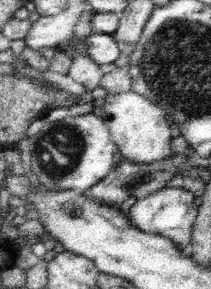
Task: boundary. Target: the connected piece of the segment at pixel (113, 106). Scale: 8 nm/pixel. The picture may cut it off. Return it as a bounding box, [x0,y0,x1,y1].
[101,90,172,165]

